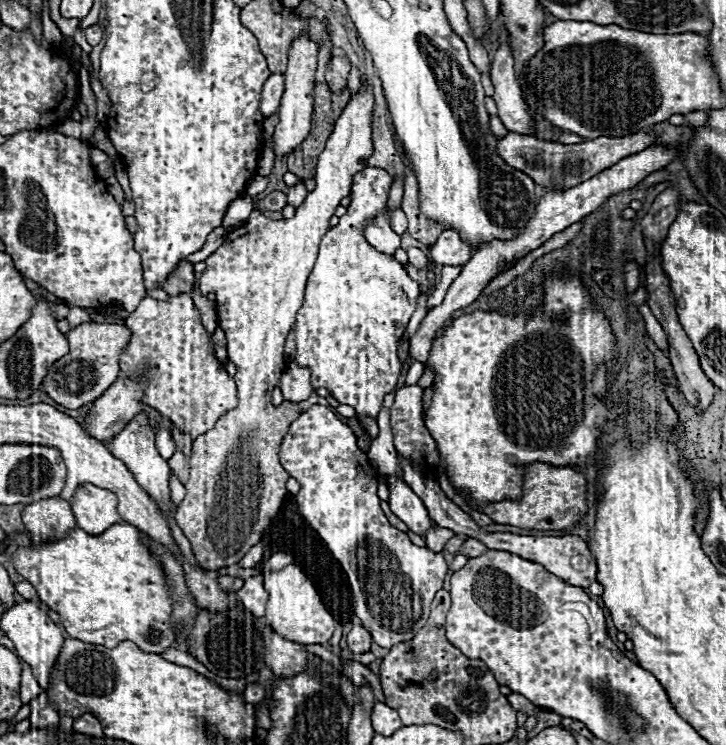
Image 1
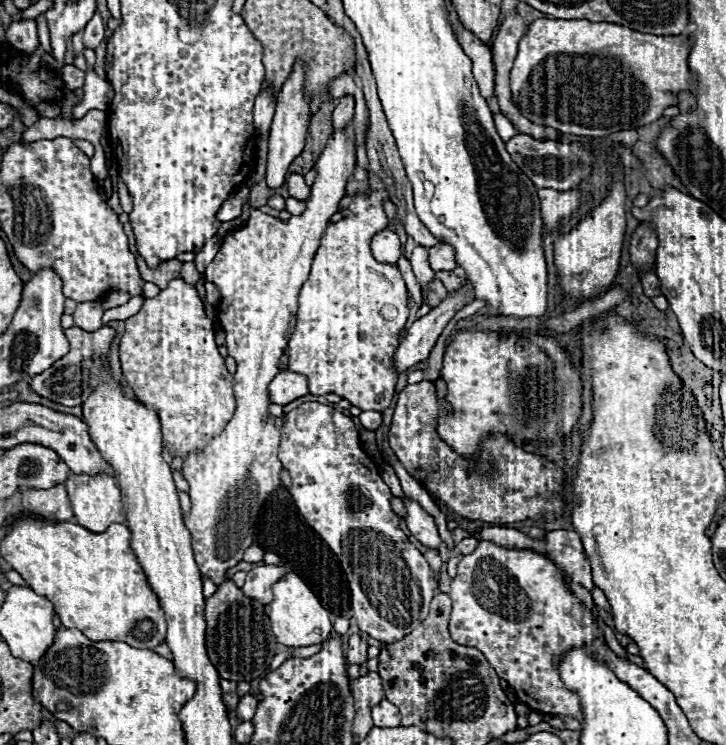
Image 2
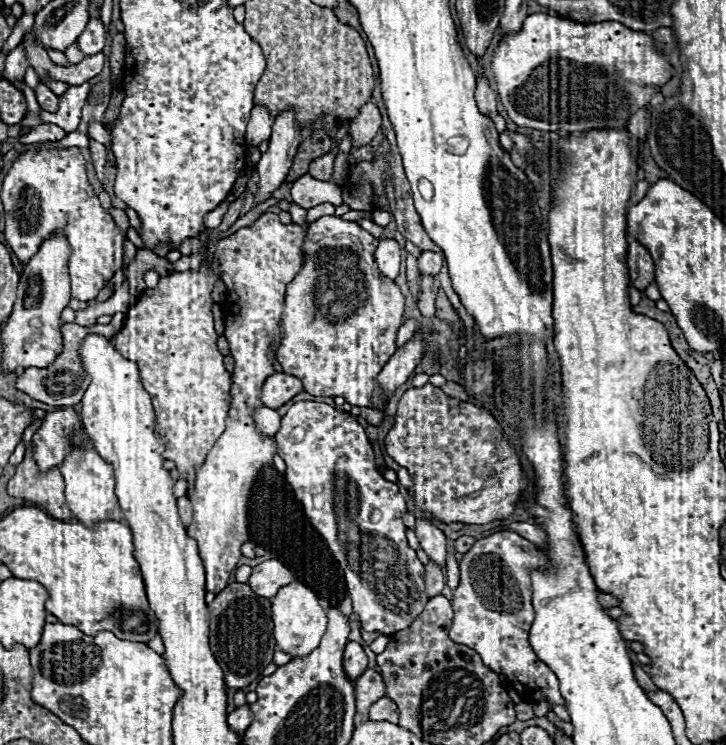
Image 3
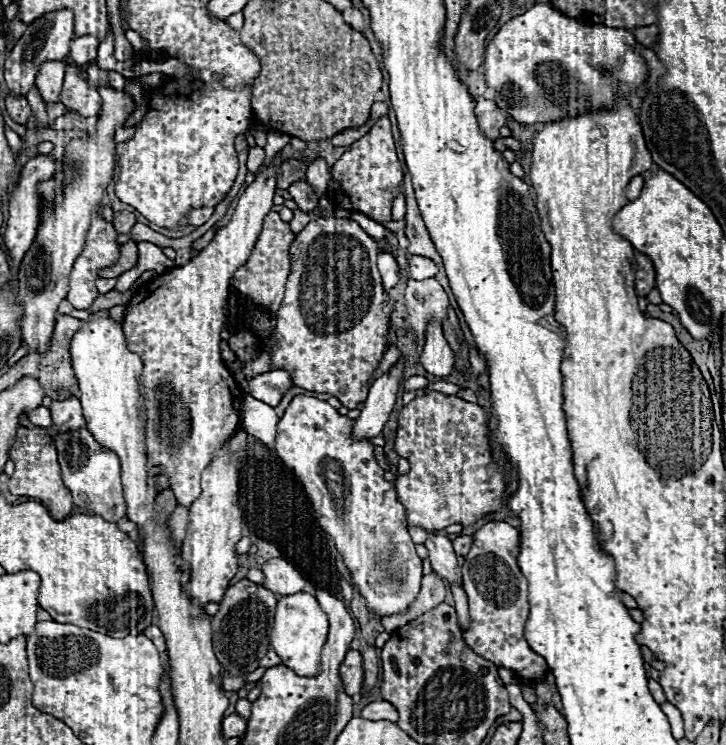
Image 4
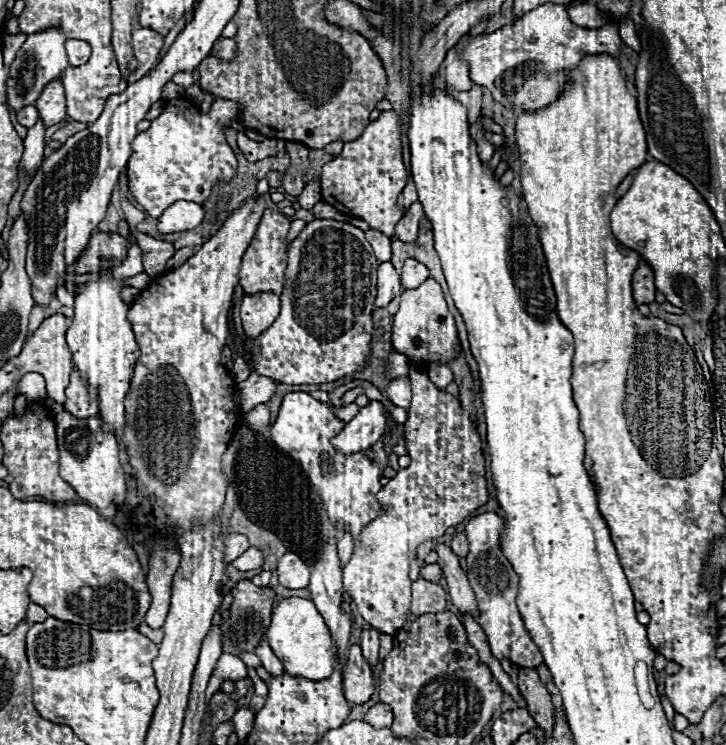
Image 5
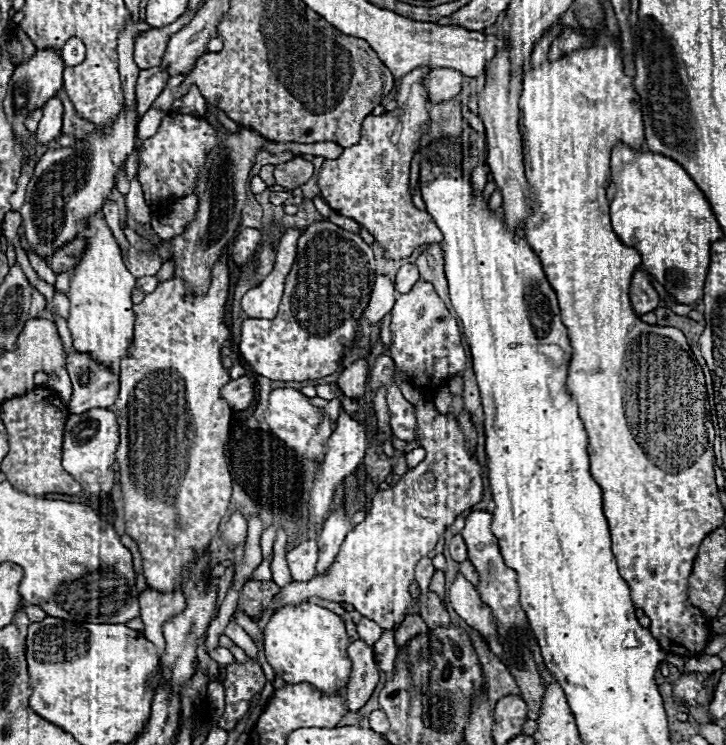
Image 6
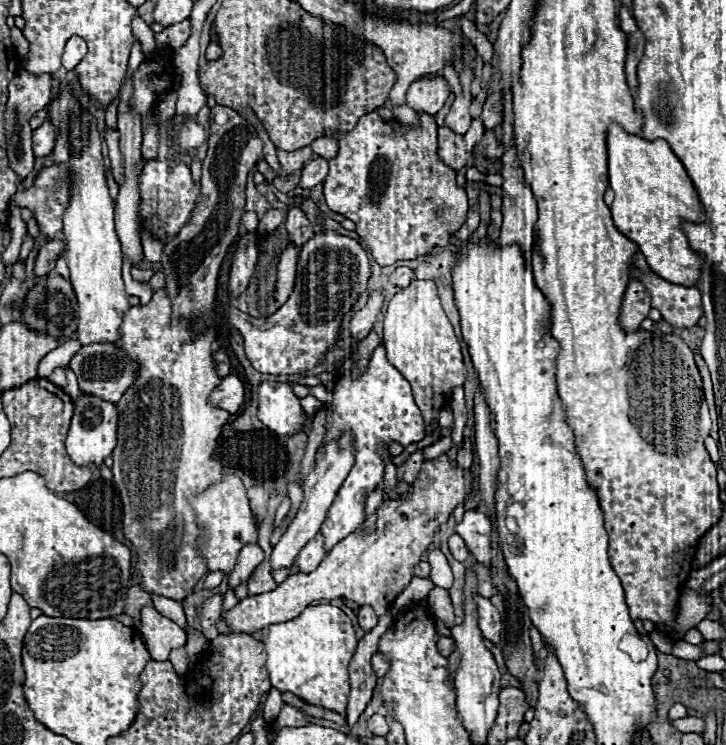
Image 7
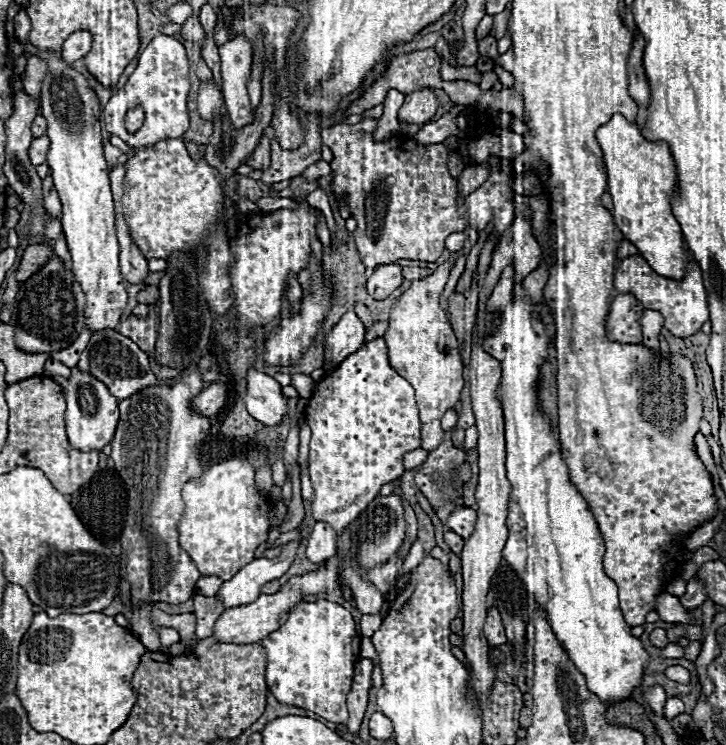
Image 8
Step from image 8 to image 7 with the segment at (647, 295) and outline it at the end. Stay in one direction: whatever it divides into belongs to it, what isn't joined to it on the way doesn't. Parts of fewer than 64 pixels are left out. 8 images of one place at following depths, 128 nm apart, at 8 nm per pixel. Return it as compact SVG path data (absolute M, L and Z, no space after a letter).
M638 268L630 272L630 280L640 280L652 300L652 308L660 310L662 318L674 328L692 328L702 318L702 300L698 286L678 286L662 280L656 274L646 274Z

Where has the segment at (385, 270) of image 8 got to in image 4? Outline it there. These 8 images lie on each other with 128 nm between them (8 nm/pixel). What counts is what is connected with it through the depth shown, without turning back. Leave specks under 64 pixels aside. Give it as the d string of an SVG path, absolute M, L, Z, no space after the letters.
M410 258L408 262L408 270L410 270L410 278L412 280L426 280L426 278L434 278L438 272L438 266L434 262L430 262L428 258Z

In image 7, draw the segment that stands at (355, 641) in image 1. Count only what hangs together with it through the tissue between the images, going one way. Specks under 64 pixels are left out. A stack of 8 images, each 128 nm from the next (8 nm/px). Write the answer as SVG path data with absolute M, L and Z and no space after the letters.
M386 610L378 618L378 626L374 626L360 642L358 650L348 666L350 670L350 694L348 694L348 710L346 710L346 720L350 726L354 726L364 712L366 704L372 698L372 690L376 686L376 674L370 666L372 654L378 652L378 638L386 632L386 628L392 624L392 610Z

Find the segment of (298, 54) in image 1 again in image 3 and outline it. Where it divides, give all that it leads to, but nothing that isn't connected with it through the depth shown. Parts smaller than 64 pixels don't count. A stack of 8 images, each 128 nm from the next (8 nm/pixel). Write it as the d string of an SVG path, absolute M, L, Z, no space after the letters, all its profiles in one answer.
M282 112L272 128L272 138L268 152L262 154L258 162L258 188L254 194L254 206L266 202L274 190L278 190L292 166L294 154L300 144L300 128L296 124L294 112Z

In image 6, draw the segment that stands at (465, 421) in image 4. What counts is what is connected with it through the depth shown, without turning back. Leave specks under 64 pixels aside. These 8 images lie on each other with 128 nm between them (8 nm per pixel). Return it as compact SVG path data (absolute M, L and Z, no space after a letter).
M420 398L416 404L416 422L416 440L426 450L426 458L416 468L408 470L396 486L380 490L372 498L366 520L348 532L326 574L314 576L308 582L292 580L288 586L280 588L258 616L252 616L254 622L258 622L266 610L278 612L284 606L308 602L308 598L352 604L362 616L378 622L384 630L396 628L402 622L404 612L412 606L408 588L414 582L418 560L436 546L446 526L450 526L458 514L472 508L482 498L480 466L466 450L464 436L454 416L440 414L432 400Z

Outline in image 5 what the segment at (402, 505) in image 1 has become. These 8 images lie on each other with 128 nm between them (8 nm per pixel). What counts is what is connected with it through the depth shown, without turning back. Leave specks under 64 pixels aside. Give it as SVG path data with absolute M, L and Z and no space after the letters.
M438 544L436 552L438 552L438 566L442 568L442 574L448 582L448 594L450 594L452 604L462 614L468 614L468 616L476 618L478 616L476 596L474 596L472 586L468 584L466 574L462 572L462 568L458 564L458 556L454 556L452 550L446 544Z

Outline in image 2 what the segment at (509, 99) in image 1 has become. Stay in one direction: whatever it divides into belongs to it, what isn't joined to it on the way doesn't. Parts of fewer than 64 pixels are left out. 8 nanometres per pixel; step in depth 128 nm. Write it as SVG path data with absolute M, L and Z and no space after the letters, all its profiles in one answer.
M512 10L506 14L506 18L500 24L498 36L494 40L492 52L494 52L494 64L496 64L496 98L500 102L500 110L504 116L508 116L512 120L512 124L516 126L518 132L526 132L532 134L536 138L548 138L548 140L556 140L560 134L556 130L544 128L544 126L534 126L530 120L522 118L522 114L518 114L518 108L510 102L510 86L508 86L508 74L510 74L510 66L516 58L518 52L518 42L524 34L524 18L518 14L518 10Z

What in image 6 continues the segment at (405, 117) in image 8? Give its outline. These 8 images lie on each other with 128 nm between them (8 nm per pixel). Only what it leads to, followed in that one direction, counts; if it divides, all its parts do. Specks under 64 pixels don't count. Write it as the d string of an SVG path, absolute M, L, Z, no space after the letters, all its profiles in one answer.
M450 68L430 70L428 76L424 78L424 86L426 86L430 102L452 100L462 90L462 74Z

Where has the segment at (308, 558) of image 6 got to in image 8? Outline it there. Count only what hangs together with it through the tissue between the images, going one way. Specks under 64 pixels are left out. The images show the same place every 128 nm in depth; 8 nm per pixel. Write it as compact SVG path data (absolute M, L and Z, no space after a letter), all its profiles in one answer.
M316 522L308 538L306 556L310 562L326 562L336 554L336 532L328 522Z

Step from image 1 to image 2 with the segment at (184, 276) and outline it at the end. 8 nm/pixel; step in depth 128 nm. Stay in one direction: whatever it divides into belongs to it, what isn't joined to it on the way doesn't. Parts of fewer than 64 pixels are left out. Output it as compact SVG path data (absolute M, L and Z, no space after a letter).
M136 252L136 262L138 262L138 270L140 270L140 276L146 280L146 282L154 282L156 286L160 288L166 288L170 280L178 278L180 276L180 266L182 262L180 260L166 260L166 262L160 262L156 268L150 268L144 258Z

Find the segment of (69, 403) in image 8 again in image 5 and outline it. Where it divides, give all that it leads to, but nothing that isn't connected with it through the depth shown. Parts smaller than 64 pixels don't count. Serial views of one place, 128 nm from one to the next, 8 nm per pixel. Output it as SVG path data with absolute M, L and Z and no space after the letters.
M66 410L56 414L56 434L60 450L60 476L76 490L78 498L88 506L100 510L104 518L112 518L126 496L126 480L120 472L120 448L114 434L106 432L104 420L74 418Z

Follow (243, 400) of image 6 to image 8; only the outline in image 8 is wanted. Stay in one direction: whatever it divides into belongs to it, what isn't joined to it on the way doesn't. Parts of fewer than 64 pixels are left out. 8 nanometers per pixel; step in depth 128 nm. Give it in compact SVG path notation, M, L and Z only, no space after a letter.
M214 382L192 400L192 410L200 416L214 416L226 406L226 398L228 398L226 384Z

